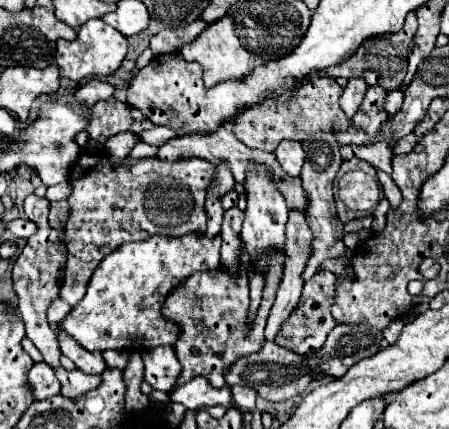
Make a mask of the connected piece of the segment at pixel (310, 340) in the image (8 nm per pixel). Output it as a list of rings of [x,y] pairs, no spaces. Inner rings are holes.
[[[321,270],[311,280],[315,280],[315,284],[323,284],[323,298],[321,298],[321,302],[315,300],[313,296],[303,296],[299,300],[299,304],[295,306],[295,312],[291,312],[291,316],[285,320],[279,336],[275,338],[277,346],[283,346],[283,348],[287,348],[291,352],[297,352],[297,354],[303,354],[303,356],[319,352],[323,348],[325,340],[327,340],[327,334],[337,326],[335,318],[331,316],[337,277],[327,270]],[[316,277],[319,277],[319,280],[315,280]]]

